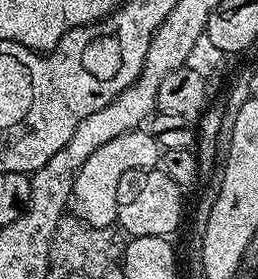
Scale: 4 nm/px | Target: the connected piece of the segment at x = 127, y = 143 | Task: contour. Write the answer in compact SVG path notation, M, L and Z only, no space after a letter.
M135 130L112 138L112 142L100 146L92 154L92 158L88 158L84 166L80 166L74 179L74 189L70 195L69 211L77 220L83 220L88 226L114 228L120 207L118 187L121 186L122 179L130 171L141 173L143 170L153 169L159 160L159 146L149 131Z

